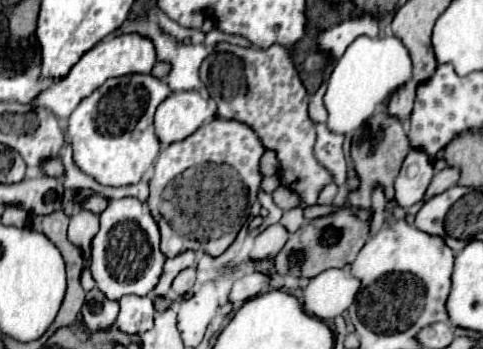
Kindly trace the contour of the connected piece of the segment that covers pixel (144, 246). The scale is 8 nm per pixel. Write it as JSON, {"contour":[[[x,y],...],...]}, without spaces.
{"contour":[[[138,198],[110,200],[100,214],[100,230],[92,240],[90,270],[96,286],[108,300],[120,300],[126,294],[146,296],[160,280],[166,256],[160,252],[160,232],[150,208]]]}

